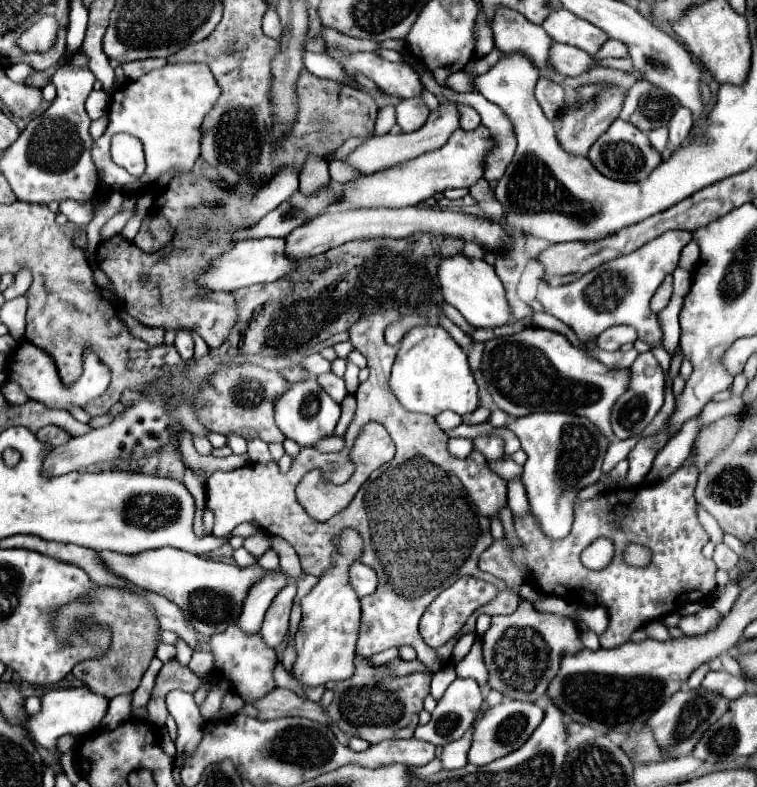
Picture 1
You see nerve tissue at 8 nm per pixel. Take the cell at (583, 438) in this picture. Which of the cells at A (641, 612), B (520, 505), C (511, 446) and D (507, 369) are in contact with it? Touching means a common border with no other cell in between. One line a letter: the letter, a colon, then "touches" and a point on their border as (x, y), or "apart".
A: touches (543, 529)
B: touches (525, 492)
C: touches (514, 435)
D: touches (571, 412)

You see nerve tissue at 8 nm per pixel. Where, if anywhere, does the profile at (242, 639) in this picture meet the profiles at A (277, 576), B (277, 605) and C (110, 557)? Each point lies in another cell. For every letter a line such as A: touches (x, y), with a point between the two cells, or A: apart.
A: touches (244, 630)
B: touches (264, 640)
C: touches (222, 631)

